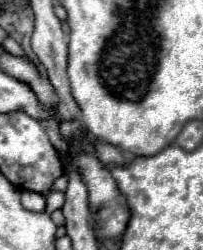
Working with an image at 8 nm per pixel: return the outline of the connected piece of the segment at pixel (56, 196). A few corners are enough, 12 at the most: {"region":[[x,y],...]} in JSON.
{"region":[[63,191],[47,195],[47,213],[61,209],[65,203]]}

